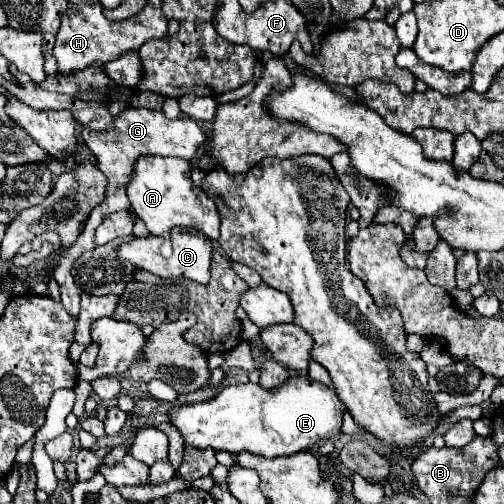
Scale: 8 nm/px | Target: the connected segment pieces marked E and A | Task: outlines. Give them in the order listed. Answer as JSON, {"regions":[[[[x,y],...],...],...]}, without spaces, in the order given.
{"regions":[[[[292,376],[284,384],[272,388],[272,390],[264,390],[260,384],[250,384],[250,382],[226,386],[218,396],[214,396],[208,402],[172,408],[170,418],[172,418],[174,426],[180,430],[180,434],[184,436],[184,442],[192,444],[196,448],[226,450],[230,454],[248,450],[258,456],[278,458],[278,456],[292,456],[302,450],[310,450],[320,440],[330,440],[330,438],[338,436],[342,432],[342,414],[344,412],[346,412],[346,408],[332,386],[324,386],[316,380],[310,380],[308,376]]],[[[146,156],[136,162],[132,172],[132,180],[128,184],[128,198],[132,202],[132,210],[140,220],[144,220],[146,228],[154,236],[170,238],[172,228],[194,228],[202,230],[210,240],[218,240],[220,236],[220,214],[216,200],[208,196],[202,188],[194,186],[190,180],[190,162],[180,158],[164,158],[164,156]]]]}

